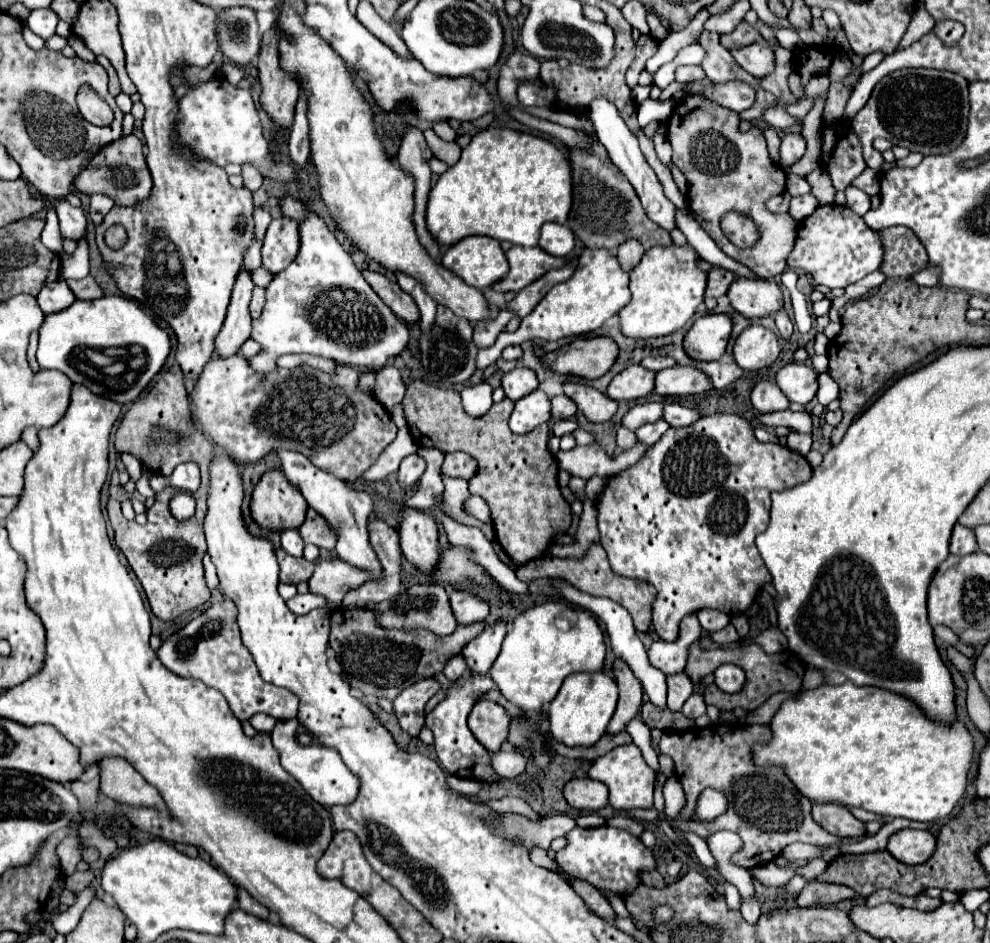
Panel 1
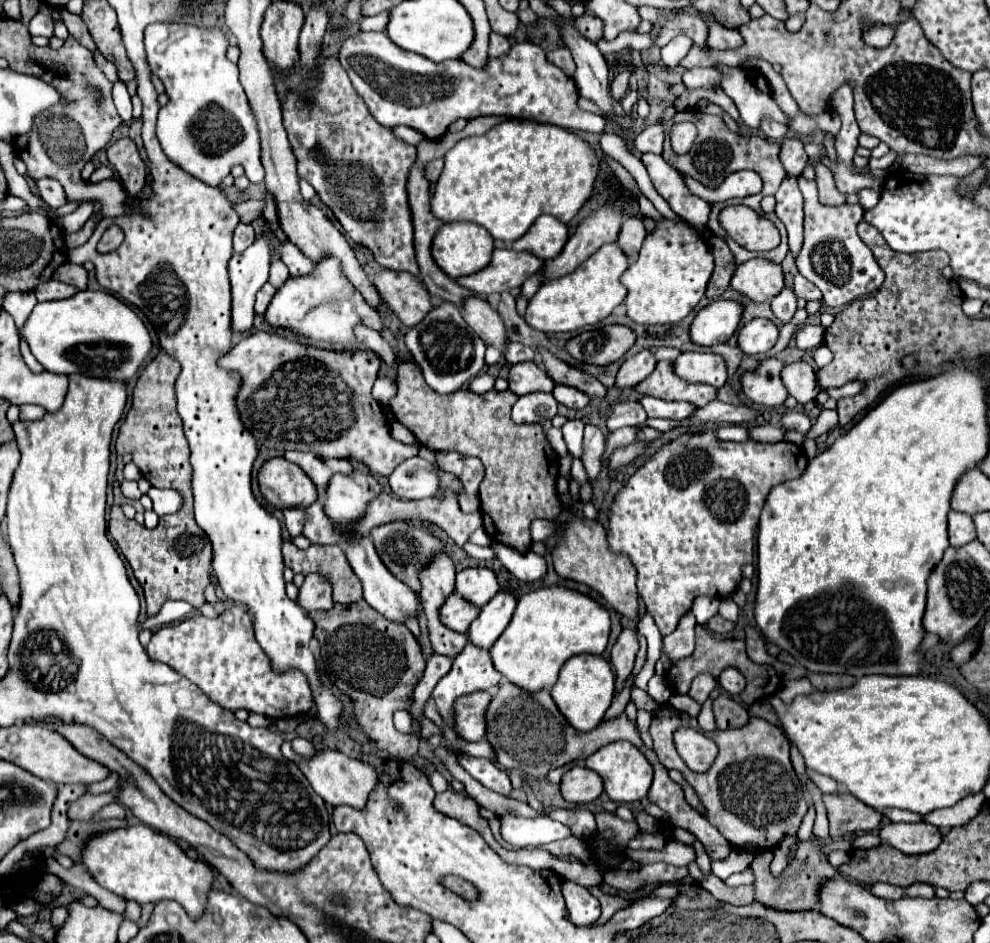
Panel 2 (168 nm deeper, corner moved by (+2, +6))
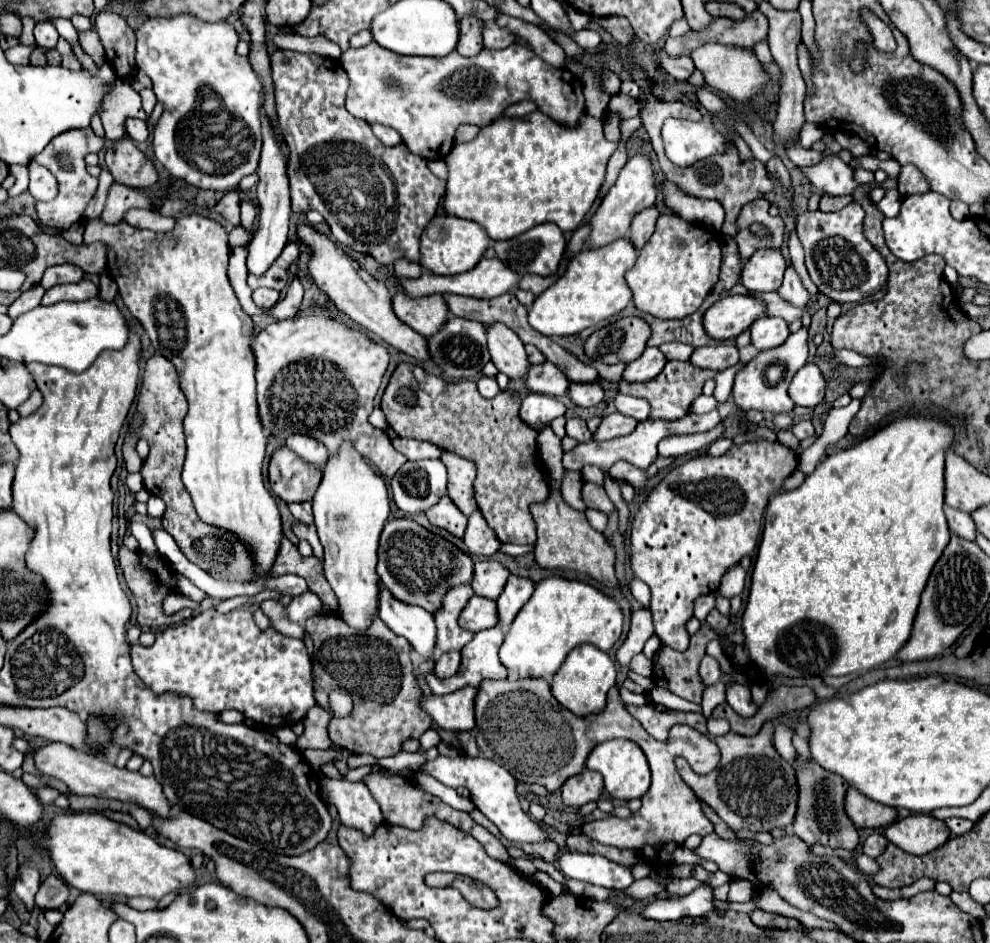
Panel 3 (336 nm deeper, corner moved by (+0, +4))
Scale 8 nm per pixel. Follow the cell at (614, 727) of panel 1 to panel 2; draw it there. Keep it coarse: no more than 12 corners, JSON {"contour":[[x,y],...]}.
{"contour":[[624,628],[610,662],[616,670],[616,690],[634,668],[638,634]]}

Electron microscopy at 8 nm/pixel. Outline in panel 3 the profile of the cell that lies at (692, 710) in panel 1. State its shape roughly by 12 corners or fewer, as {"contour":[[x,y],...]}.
{"contour":[[706,656],[700,666],[704,686],[720,680],[720,666]]}

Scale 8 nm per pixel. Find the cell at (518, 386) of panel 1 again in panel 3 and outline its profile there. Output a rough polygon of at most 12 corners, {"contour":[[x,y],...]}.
{"contour":[[552,362],[530,366],[530,392],[556,398],[568,390],[566,376]]}

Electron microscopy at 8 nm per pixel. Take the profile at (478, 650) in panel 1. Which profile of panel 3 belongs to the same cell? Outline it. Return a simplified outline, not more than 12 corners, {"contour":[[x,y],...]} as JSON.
{"contour":[[510,576],[496,600],[498,626],[508,628],[534,584]]}

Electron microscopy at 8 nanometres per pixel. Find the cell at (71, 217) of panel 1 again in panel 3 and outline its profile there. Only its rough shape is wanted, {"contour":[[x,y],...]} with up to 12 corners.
{"contour":[[30,162],[28,192],[48,202],[58,196],[58,182],[48,168]]}

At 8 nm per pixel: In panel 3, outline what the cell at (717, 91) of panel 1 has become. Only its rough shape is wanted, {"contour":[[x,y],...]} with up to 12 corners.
{"contour":[[658,52],[660,66],[676,80],[688,80],[694,72],[690,58],[672,60]]}

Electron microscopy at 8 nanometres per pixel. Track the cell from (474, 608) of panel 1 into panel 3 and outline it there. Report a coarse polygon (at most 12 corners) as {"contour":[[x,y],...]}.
{"contour":[[476,562],[472,590],[496,600],[510,572],[500,562]]}

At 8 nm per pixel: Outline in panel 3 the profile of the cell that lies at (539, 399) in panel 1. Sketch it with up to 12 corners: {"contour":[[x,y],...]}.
{"contour":[[528,394],[520,418],[546,426],[564,412],[564,404],[546,394]]}

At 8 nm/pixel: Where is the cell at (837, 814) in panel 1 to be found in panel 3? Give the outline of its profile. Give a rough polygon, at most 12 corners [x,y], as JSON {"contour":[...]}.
{"contour":[[854,788],[844,810],[858,828],[882,828],[896,818],[894,808],[868,800]]}

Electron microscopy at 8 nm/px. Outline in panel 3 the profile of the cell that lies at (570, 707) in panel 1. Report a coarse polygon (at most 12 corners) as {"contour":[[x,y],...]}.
{"contour":[[582,644],[552,694],[576,716],[600,714],[616,682],[608,654]]}

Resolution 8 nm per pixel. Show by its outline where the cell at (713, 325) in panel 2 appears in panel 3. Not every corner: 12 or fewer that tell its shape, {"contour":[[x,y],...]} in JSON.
{"contour":[[724,296],[706,310],[714,340],[742,334],[764,310],[754,296]]}

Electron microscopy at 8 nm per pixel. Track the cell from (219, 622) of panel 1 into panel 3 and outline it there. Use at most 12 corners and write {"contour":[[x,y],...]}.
{"contour":[[204,610],[132,646],[198,710],[272,728],[316,704],[304,642]]}

